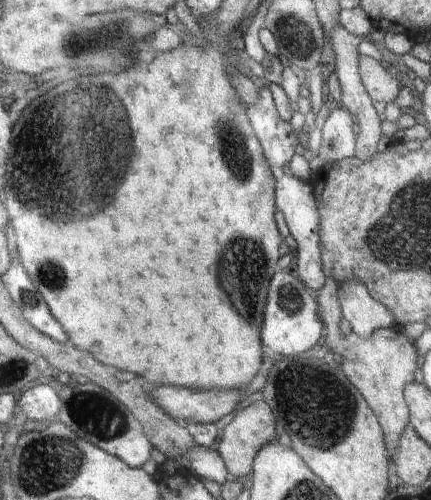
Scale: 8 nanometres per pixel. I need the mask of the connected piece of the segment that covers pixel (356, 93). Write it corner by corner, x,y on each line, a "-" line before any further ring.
340,25
331,36
332,48
335,54
335,73
339,79
342,96
341,103
356,119
358,123
358,137
355,141
355,155
354,157
369,162
373,155
379,151
379,141
383,139
381,133
381,121
378,117
374,105
372,104
371,97
363,86
361,77
359,76
359,54
358,45
363,41
363,37
353,36

